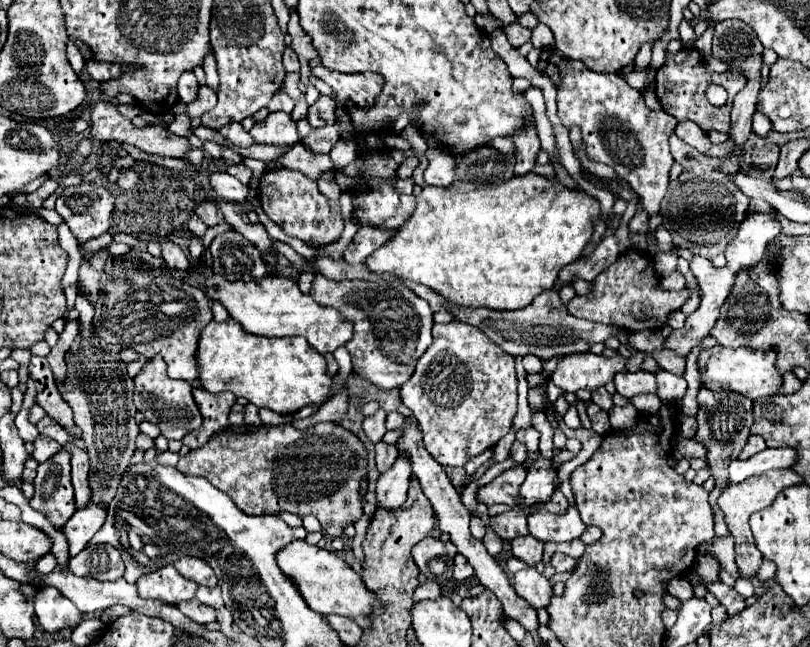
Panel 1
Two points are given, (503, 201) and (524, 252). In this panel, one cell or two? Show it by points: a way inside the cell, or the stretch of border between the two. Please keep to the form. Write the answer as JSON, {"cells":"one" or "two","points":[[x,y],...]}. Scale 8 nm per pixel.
{"cells":"one","points":[[509,226]]}

